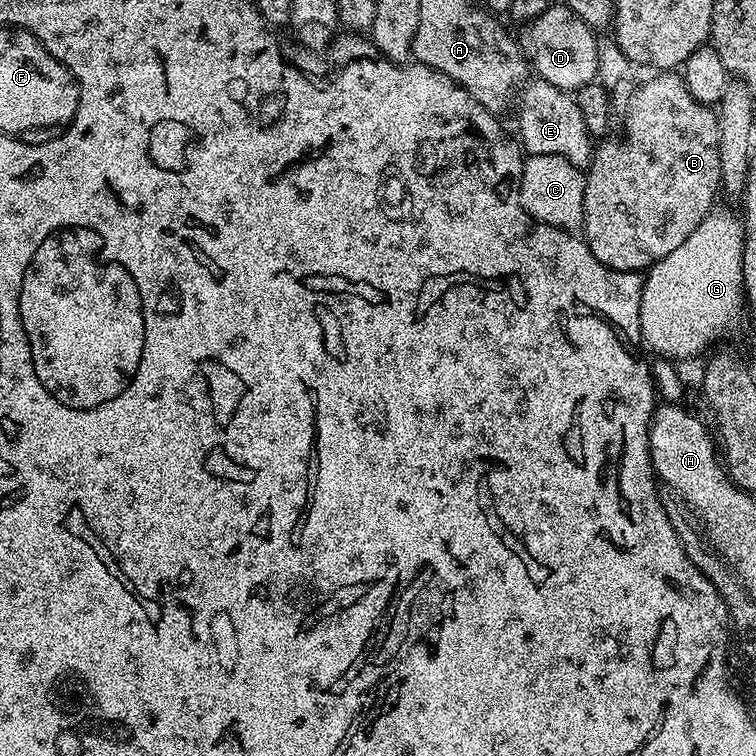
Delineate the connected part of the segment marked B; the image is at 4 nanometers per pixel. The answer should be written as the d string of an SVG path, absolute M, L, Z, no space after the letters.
M662 74L658 82L649 85L647 93L639 100L640 117L629 121L624 129L624 141L610 140L604 138L595 145L592 160L586 169L584 178L584 222L582 225L582 238L590 246L594 258L602 262L602 266L622 270L623 272L643 273L652 265L666 258L666 254L671 254L673 250L678 250L694 230L704 221L704 217L713 211L712 204L718 197L718 189L721 187L720 181L720 164L719 164L719 126L717 124L717 113L707 104L700 104L686 90L686 82L683 75L680 74Z

